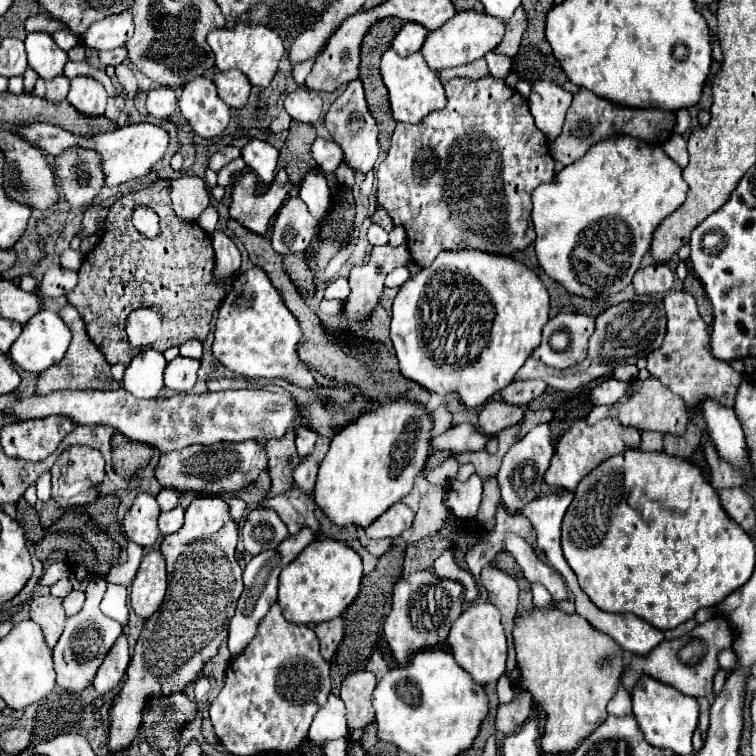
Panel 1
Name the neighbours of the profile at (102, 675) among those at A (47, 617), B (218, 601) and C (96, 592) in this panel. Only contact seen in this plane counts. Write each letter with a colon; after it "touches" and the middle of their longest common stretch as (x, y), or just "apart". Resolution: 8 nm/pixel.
A: apart
B: touches (128, 665)
C: touches (104, 659)

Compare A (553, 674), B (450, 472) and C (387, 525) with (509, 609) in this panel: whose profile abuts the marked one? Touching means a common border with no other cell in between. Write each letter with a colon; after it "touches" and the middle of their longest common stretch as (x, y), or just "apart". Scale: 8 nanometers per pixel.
A: touches (514, 618)
B: apart
C: apart

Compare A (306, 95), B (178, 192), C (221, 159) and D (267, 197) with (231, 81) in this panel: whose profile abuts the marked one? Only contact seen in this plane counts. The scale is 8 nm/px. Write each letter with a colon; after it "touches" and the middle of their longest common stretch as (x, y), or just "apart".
A: apart
B: apart
C: apart
D: apart

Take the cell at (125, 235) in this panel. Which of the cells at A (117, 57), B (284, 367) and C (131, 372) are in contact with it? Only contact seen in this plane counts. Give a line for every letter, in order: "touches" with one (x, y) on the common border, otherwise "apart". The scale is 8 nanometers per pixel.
A: apart
B: touches (228, 291)
C: touches (132, 358)

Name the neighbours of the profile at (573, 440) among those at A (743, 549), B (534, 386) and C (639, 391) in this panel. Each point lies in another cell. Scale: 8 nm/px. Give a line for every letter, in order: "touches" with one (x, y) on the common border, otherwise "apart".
A: touches (602, 463)
B: apart
C: touches (612, 419)

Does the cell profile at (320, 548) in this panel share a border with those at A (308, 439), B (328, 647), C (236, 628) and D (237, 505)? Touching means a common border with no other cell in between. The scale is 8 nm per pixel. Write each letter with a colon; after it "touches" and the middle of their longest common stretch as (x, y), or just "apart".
A: apart
B: touches (327, 620)
C: touches (288, 563)
D: apart

